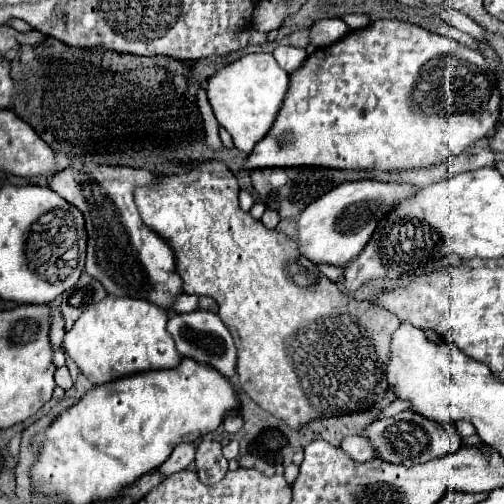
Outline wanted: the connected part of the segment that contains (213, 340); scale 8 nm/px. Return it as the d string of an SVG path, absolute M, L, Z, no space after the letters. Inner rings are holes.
M194 311L190 315L176 313L168 321L168 331L174 337L176 349L178 353L182 353L182 357L190 357L198 363L210 365L228 379L236 375L236 345L230 337L230 331L226 329L226 325L216 313L210 313L210 311Z

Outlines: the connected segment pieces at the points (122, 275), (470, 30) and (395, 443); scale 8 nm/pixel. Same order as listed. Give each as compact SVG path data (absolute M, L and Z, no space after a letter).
M96 163L70 165L48 181L48 185L58 195L62 195L68 203L78 207L84 215L86 231L88 231L88 255L86 255L84 273L88 273L92 279L100 281L108 295L144 299L144 301L158 305L164 311L174 313L174 301L178 299L178 295L182 295L182 279L176 273L174 249L170 247L170 243L164 237L160 237L156 231L152 231L150 227L146 227L142 223L140 213L138 213L136 203L134 203L134 191L138 187L148 187L148 185L158 185L158 183L160 183L160 177L148 169L96 165Z
M442 9L438 13L442 13L442 19L448 21L448 23L452 23L456 29L472 35L478 41L486 41L486 31L478 23L474 23L468 15L464 15L460 11L454 11L454 9Z
M406 409L394 417L378 419L366 429L366 437L378 449L378 457L390 463L424 463L430 459L438 459L450 453L456 453L462 447L462 437L456 431L454 423L438 423L432 419L422 417L420 413L414 413L412 409Z

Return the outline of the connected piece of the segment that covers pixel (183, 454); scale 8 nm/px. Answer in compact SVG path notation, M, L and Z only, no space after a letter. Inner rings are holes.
M180 443L172 451L172 455L158 467L158 471L164 475L172 475L176 471L182 471L194 461L194 455L196 455L196 443Z

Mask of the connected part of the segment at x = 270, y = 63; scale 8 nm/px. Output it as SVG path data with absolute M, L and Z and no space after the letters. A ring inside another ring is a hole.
M252 53L212 75L208 79L206 93L218 123L232 135L236 149L248 155L254 149L254 145L270 133L286 99L288 87L290 73L286 73L272 55Z

